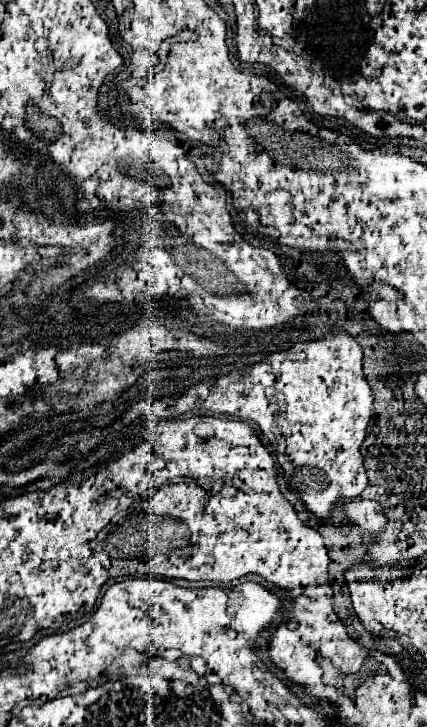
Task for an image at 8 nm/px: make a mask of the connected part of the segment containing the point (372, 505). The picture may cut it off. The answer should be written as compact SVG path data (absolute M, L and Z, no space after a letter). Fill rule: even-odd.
M353 500L347 502L343 510L349 516L349 522L365 536L373 536L387 524L387 518L381 512L383 508L375 500Z

